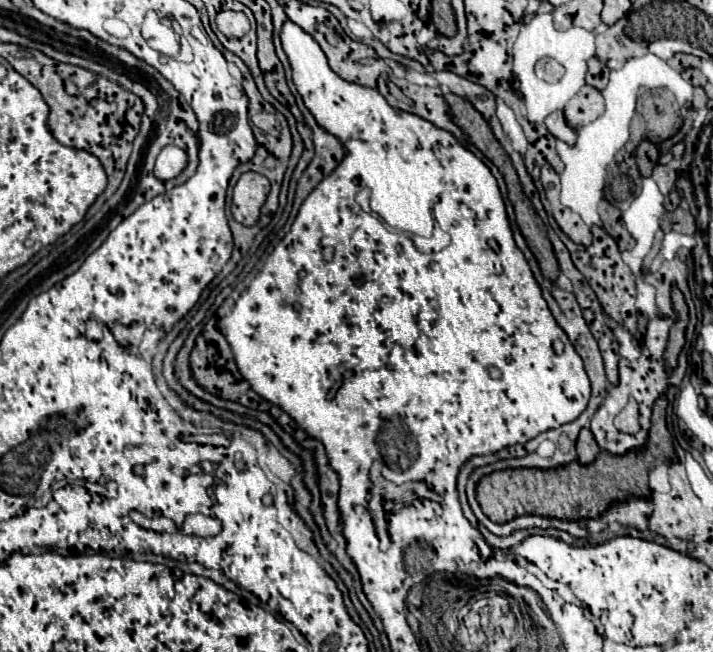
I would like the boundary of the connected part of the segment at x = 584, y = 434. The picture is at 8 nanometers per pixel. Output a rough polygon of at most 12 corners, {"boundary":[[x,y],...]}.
{"boundary":[[588,428],[576,440],[580,464],[596,460],[600,448]]}

